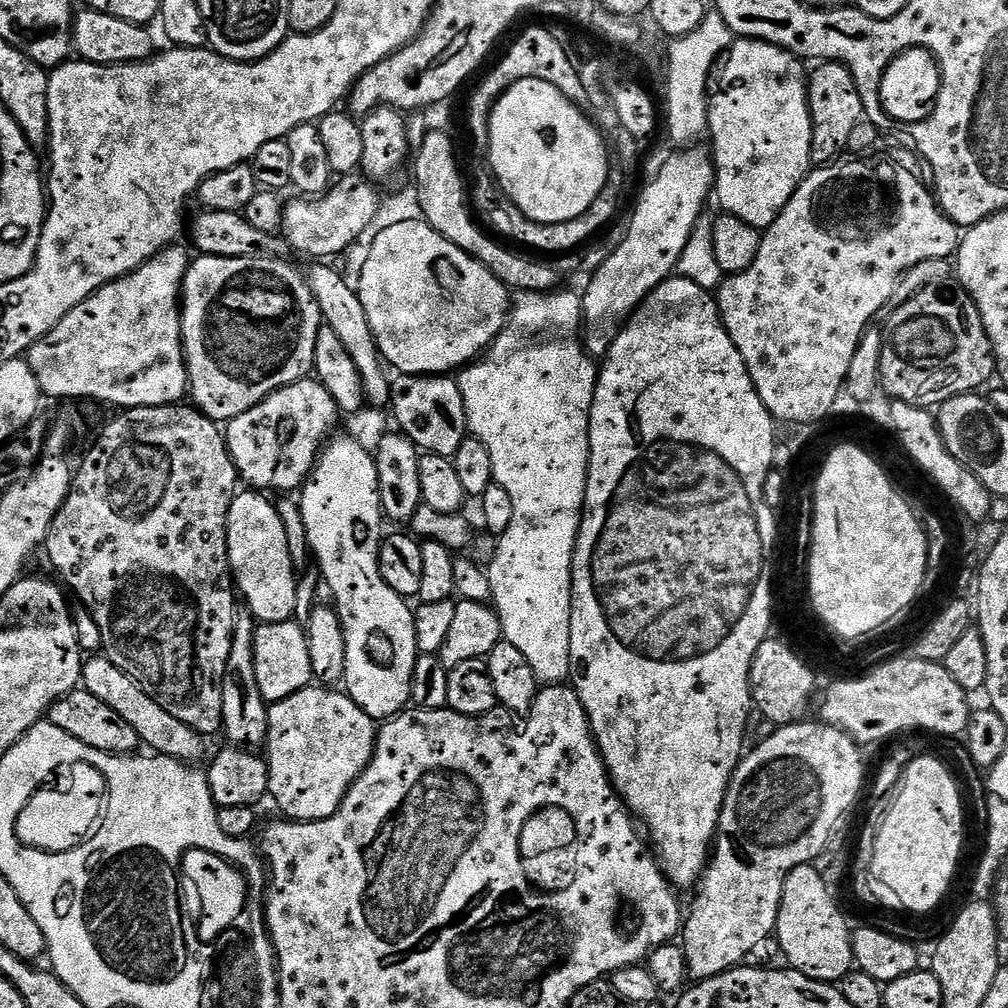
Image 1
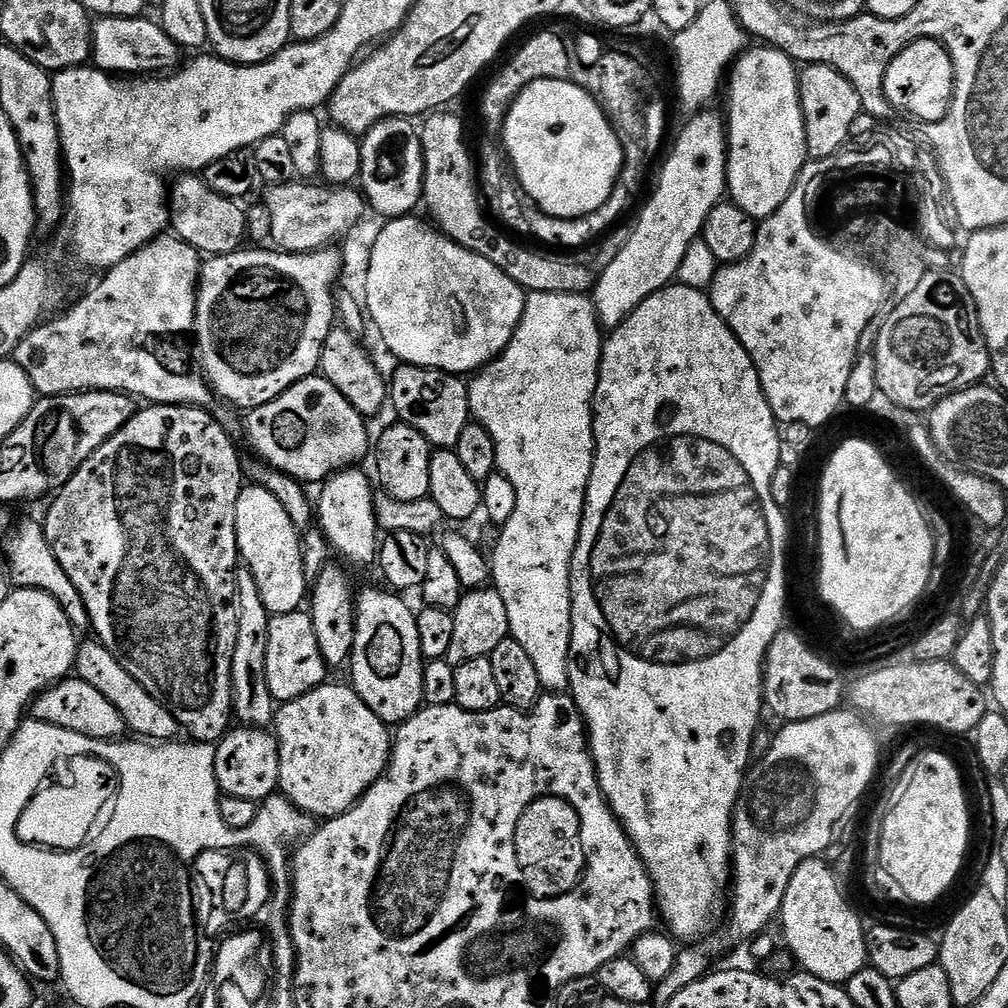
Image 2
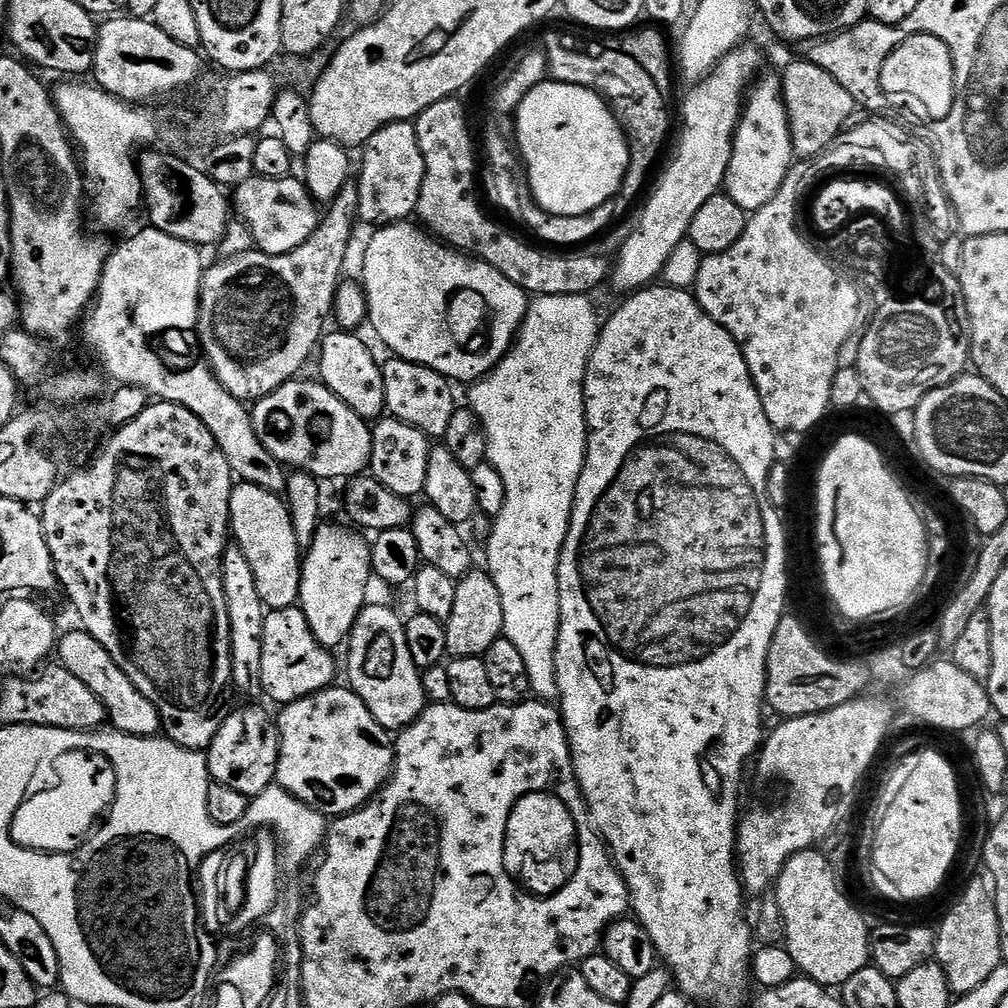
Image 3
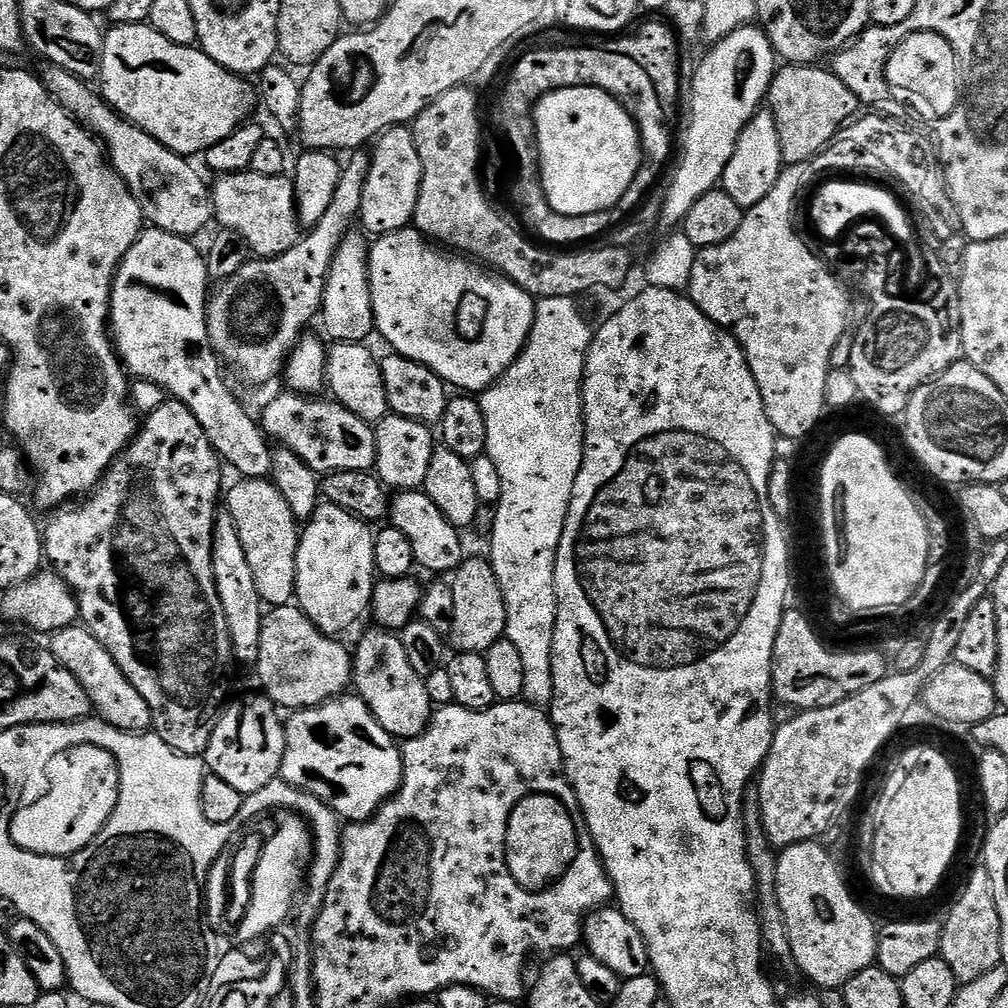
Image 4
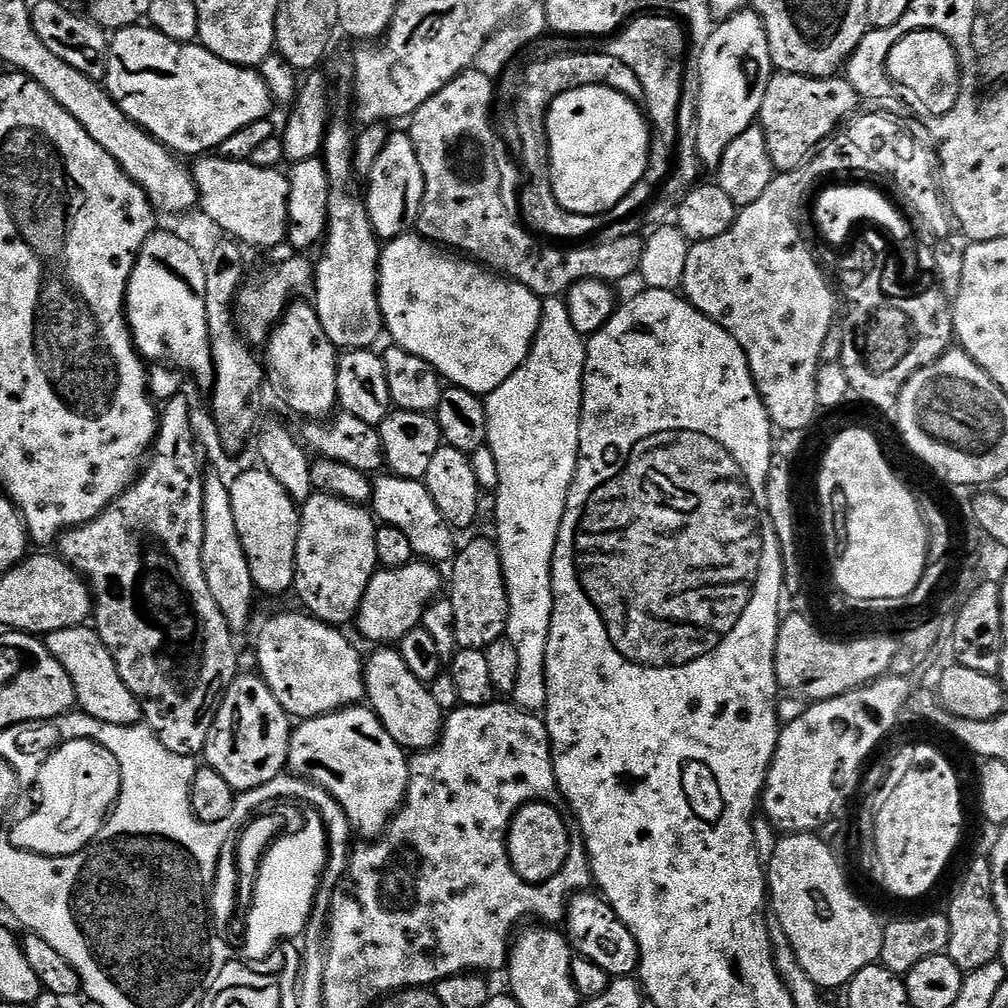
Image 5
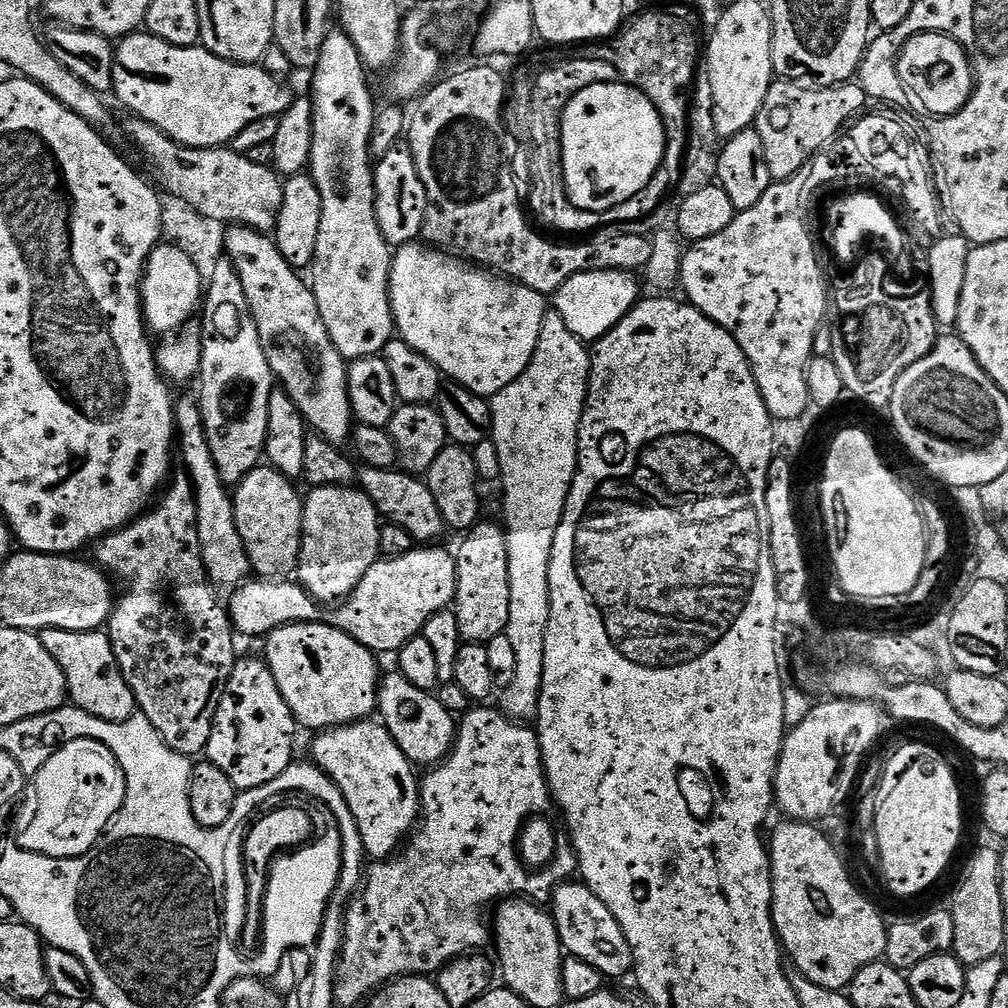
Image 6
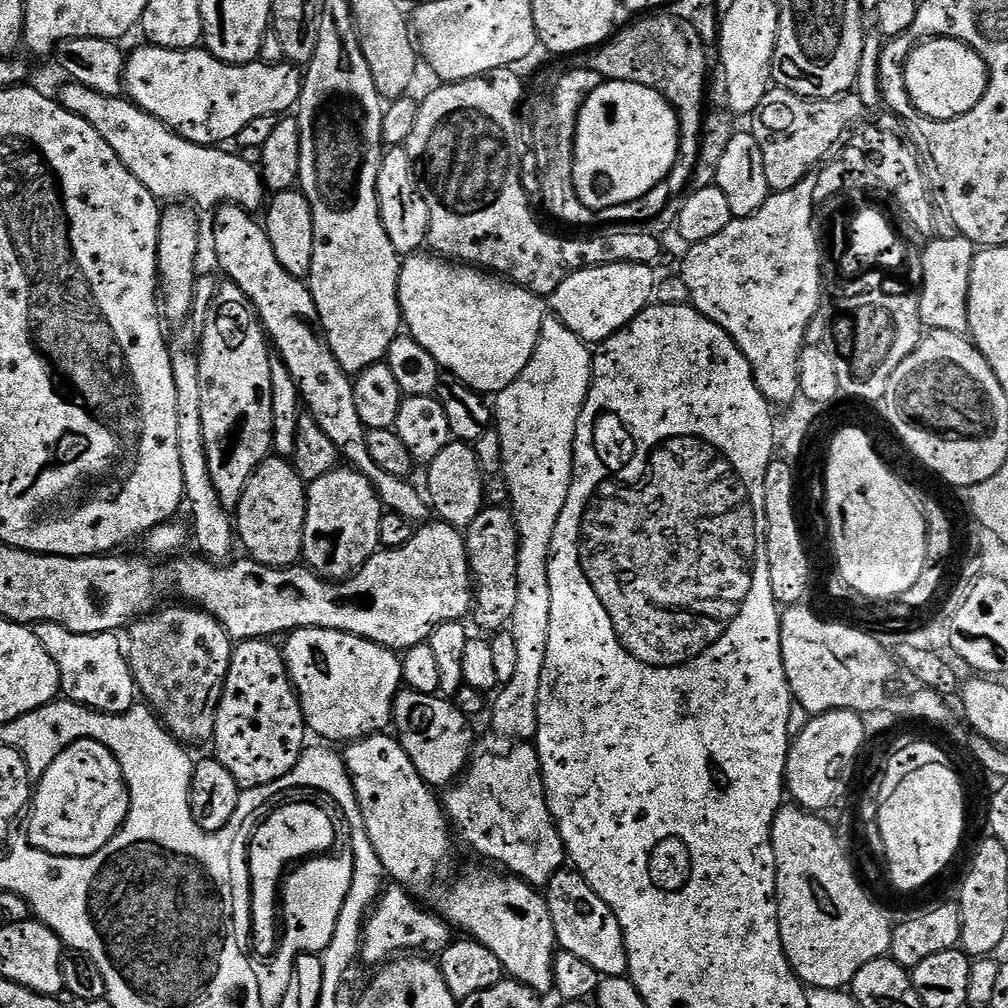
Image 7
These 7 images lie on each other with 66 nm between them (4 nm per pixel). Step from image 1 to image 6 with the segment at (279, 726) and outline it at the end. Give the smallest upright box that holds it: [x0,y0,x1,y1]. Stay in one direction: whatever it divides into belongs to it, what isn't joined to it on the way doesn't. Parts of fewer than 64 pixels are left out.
[310,719,422,862]

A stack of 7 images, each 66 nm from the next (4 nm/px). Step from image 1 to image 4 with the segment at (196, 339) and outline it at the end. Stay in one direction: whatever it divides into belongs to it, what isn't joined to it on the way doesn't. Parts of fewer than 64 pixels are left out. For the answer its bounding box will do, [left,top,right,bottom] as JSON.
[208,151,372,384]

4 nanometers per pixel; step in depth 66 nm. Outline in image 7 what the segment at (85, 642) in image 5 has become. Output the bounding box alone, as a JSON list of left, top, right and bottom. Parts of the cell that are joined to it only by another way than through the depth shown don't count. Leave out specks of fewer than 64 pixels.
[34,624,137,716]

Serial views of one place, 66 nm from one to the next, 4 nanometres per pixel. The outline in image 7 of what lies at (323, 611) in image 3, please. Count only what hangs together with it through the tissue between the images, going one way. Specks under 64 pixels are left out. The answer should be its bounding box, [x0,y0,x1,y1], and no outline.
[303,466,385,582]

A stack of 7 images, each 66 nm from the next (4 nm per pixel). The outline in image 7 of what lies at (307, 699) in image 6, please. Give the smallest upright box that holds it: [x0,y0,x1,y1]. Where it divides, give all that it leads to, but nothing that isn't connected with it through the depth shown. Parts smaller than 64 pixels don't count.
[282,628,402,741]

